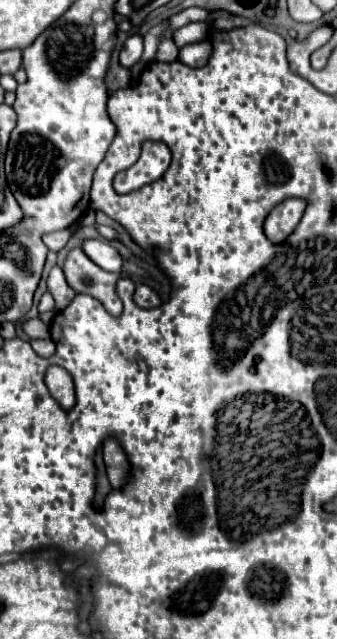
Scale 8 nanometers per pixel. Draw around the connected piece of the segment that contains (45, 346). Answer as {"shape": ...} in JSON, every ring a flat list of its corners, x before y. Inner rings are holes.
{"shape":[[32,339,30,345,32,345,32,349,40,357,52,357,54,355,54,349,56,349,56,345,52,343,52,339]]}

